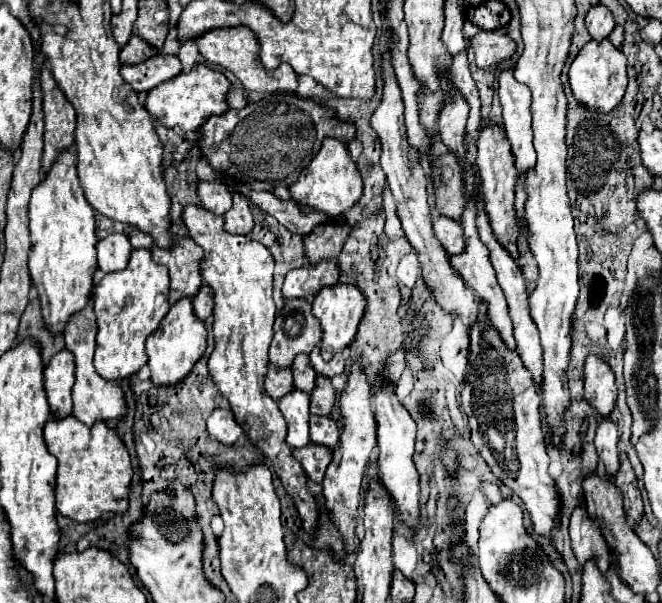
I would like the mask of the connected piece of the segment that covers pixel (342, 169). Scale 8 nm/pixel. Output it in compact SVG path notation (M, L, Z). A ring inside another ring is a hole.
M326 138L322 142L320 152L314 156L314 160L304 168L298 176L298 180L290 186L292 200L300 206L312 206L314 210L320 210L332 218L340 216L348 208L352 208L358 198L362 196L362 178L360 172L346 148L344 142L336 138Z

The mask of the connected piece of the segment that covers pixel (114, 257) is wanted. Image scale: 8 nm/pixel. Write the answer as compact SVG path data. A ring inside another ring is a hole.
M110 234L102 238L96 244L96 250L98 250L98 268L106 274L126 268L132 254L132 246L126 234Z

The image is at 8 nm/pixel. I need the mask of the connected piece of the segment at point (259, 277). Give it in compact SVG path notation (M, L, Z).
M188 204L182 212L182 220L190 230L196 244L204 248L204 260L200 262L200 274L204 282L214 290L214 352L208 358L208 370L218 386L220 394L230 402L238 424L248 438L262 448L264 456L272 460L278 478L286 492L294 498L302 526L312 532L318 518L318 504L308 492L306 474L292 456L292 448L286 442L286 420L280 414L276 400L264 390L264 376L268 368L268 346L272 340L272 324L276 316L272 300L272 272L274 258L264 244L248 240L248 236L228 234L222 228L222 218L214 216L202 206Z

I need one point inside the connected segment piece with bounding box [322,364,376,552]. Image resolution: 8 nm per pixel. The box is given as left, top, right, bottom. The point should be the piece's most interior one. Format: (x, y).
(341, 484)

